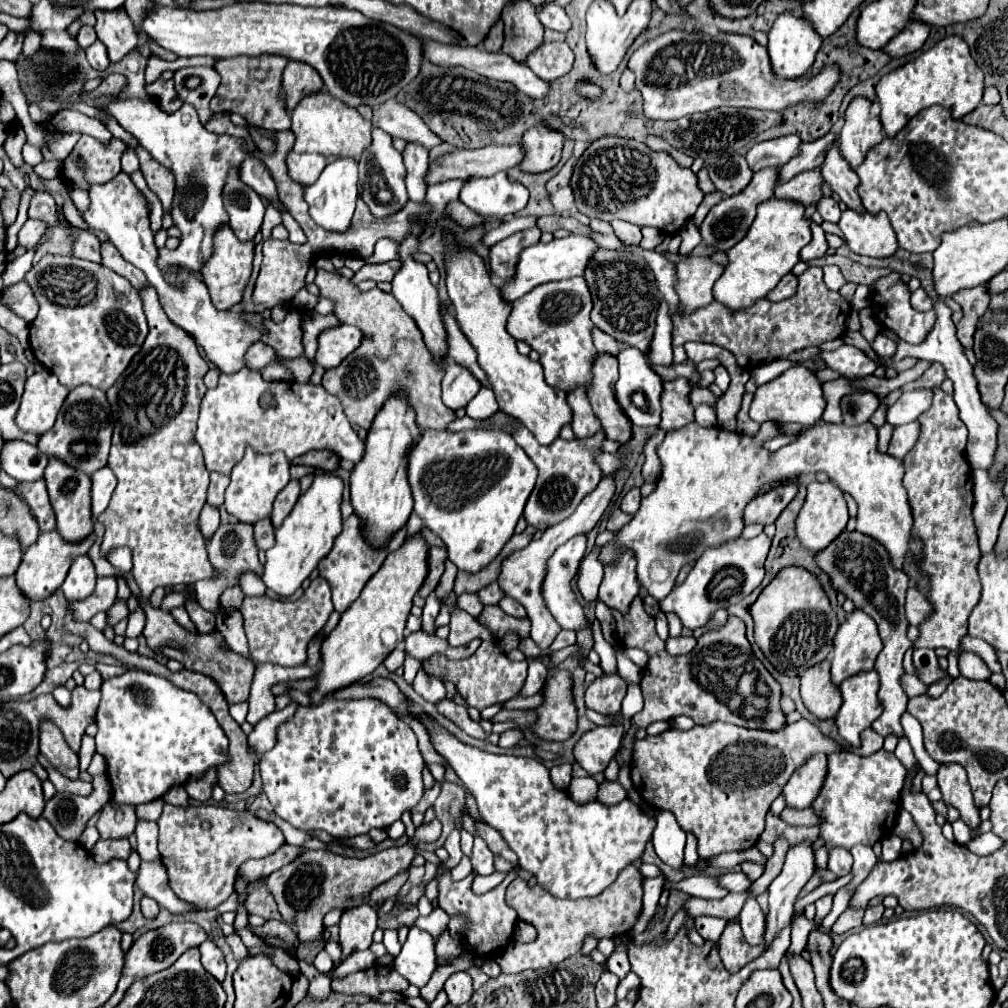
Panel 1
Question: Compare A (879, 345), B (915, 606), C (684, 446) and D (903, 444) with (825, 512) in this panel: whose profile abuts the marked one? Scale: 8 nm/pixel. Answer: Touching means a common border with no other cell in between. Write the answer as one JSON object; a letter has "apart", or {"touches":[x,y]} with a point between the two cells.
{"A":"apart","B":"apart","C":{"touches":[836,485]},"D":"apart"}

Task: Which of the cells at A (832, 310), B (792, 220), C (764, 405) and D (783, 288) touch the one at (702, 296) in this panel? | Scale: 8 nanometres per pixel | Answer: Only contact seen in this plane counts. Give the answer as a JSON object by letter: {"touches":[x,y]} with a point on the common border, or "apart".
{"A":{"touches":[696,308]},"B":{"touches":[714,283]},"C":"apart","D":"apart"}

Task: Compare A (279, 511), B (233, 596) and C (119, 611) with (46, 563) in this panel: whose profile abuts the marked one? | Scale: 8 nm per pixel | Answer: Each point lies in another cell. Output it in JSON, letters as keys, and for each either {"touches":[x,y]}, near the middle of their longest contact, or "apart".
{"A":"apart","B":"apart","C":"apart"}

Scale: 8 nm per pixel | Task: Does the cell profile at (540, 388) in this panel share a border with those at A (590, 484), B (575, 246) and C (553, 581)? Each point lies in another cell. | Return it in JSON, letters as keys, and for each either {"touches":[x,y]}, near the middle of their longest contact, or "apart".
{"A":{"touches":[527,429]},"B":{"touches":[501,297]},"C":"apart"}

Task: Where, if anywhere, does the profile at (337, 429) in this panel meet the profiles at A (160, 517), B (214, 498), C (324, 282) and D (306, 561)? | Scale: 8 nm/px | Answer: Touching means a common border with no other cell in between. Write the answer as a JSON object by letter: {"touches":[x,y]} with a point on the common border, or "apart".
{"A":{"touches":[195,432]},"B":{"touches":[219,474]},"C":{"touches":[341,404]},"D":"apart"}

